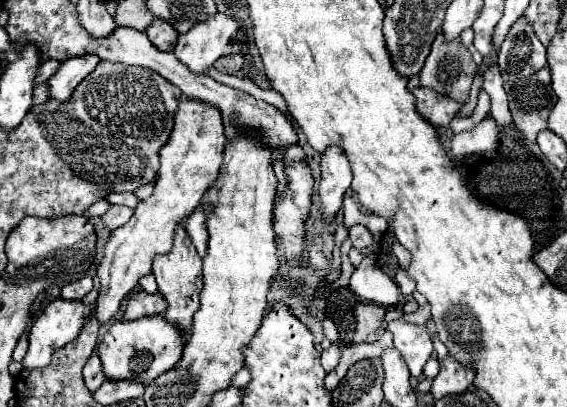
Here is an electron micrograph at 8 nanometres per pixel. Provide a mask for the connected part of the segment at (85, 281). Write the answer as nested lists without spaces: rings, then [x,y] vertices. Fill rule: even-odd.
[[[81,278],[81,280],[77,280],[77,282],[71,282],[71,284],[63,286],[63,288],[61,288],[61,298],[81,300],[91,288],[93,288],[93,280],[91,280],[91,278]]]

